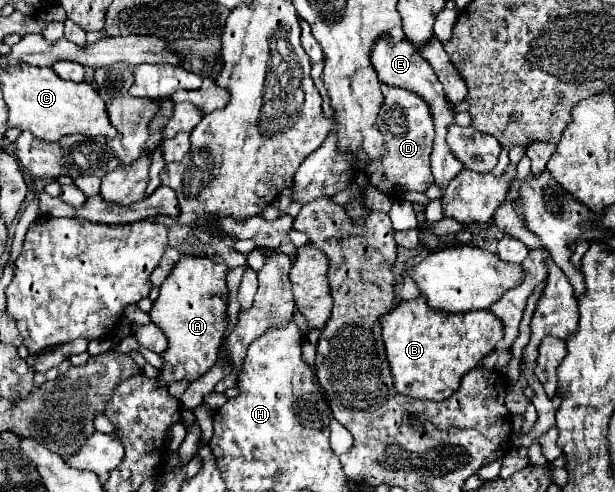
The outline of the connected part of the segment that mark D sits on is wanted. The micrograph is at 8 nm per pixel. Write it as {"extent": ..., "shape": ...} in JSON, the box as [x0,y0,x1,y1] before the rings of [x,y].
{"extent":[361,83,435,197],"shape":[[[381,83],[381,91],[385,99],[377,115],[377,127],[383,135],[387,153],[379,159],[371,159],[363,163],[361,171],[367,175],[373,187],[387,193],[389,197],[401,197],[401,193],[405,191],[425,193],[425,189],[433,185],[429,155],[431,155],[431,139],[435,137],[435,131],[433,131],[433,117],[429,105],[423,101],[423,97],[419,97],[409,89]]]}

